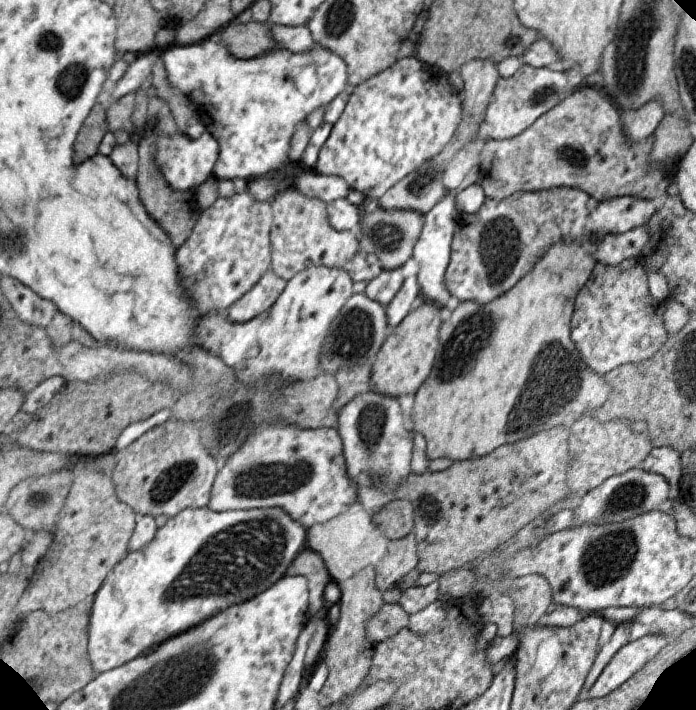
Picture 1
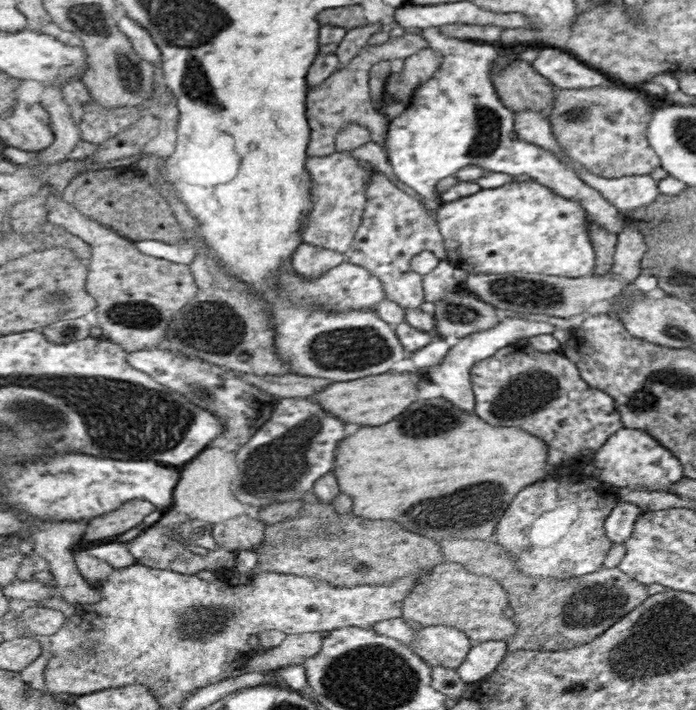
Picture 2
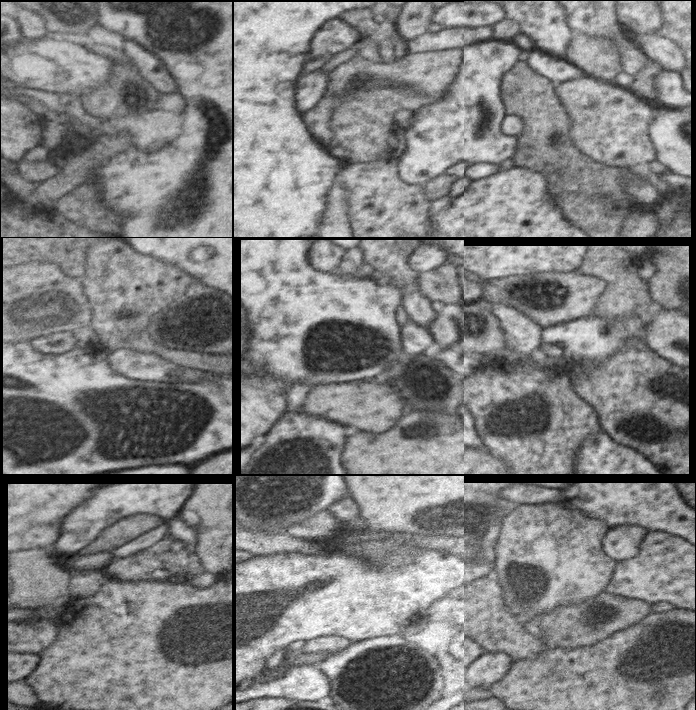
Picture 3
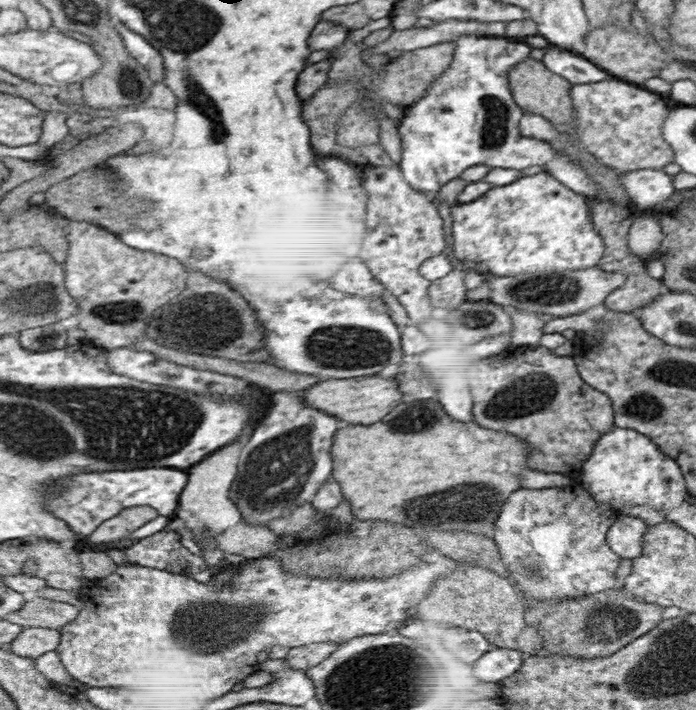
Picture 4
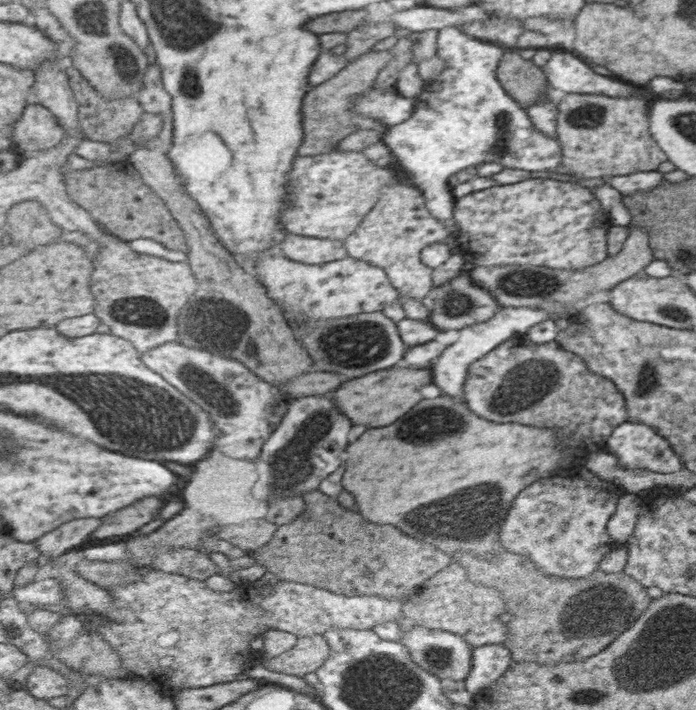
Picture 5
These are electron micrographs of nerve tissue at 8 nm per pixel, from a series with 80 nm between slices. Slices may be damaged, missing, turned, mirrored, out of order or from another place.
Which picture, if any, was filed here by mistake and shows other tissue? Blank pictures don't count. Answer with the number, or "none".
none

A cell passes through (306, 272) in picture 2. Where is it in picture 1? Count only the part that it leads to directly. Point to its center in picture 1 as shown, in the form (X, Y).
(261, 295)

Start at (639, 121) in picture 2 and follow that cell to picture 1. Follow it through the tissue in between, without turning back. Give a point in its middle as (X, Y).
(365, 22)

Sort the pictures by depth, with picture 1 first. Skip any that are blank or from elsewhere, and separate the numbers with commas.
1, 5, 2, 4, 3

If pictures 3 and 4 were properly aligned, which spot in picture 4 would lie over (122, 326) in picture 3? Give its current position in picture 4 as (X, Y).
(108, 323)

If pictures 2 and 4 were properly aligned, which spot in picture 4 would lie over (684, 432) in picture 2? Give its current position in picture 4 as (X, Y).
(682, 436)

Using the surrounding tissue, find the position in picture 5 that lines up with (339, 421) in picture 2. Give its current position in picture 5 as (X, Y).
(340, 424)

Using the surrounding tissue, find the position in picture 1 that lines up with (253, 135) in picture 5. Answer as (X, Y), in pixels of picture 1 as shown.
(137, 264)

